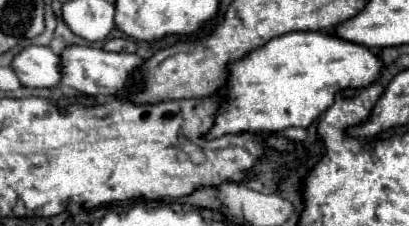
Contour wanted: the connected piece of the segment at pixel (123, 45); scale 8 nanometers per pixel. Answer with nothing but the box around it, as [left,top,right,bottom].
[103,38,137,54]

